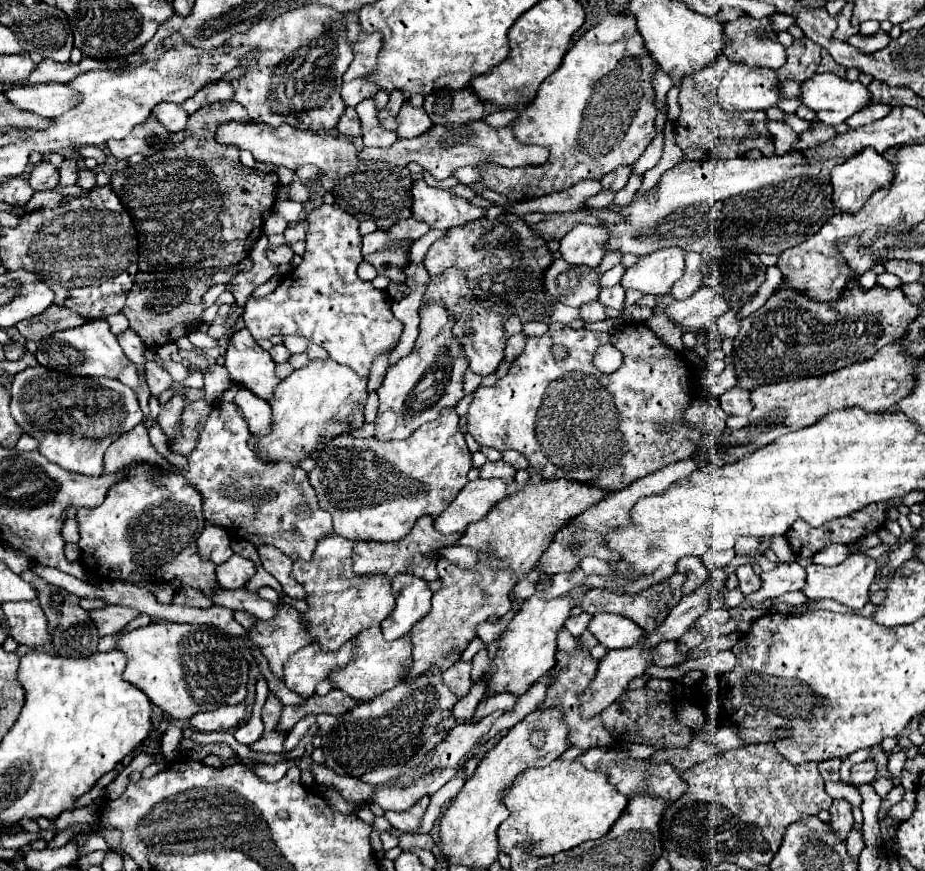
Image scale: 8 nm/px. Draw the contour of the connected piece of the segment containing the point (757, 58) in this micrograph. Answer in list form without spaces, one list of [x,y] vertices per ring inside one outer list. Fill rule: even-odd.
[[[742,15],[736,21],[724,25],[728,45],[724,55],[734,63],[746,63],[750,67],[778,69],[786,63],[786,49],[778,41],[778,33],[772,27],[770,17],[754,19]]]

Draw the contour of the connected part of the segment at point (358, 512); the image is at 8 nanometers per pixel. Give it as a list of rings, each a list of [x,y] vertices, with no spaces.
[[[452,407],[402,441],[354,439],[346,433],[322,441],[314,451],[316,467],[310,471],[310,485],[318,491],[320,507],[332,515],[334,531],[358,541],[398,541],[412,531],[418,517],[438,517],[468,483],[468,471],[472,467],[472,455],[458,429],[458,421],[460,417]]]

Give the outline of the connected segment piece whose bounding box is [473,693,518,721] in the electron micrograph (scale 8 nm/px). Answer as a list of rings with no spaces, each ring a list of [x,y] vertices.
[[[498,693],[486,701],[482,701],[478,707],[476,707],[476,713],[474,713],[473,720],[480,721],[482,717],[486,717],[488,713],[496,711],[496,709],[512,709],[514,703],[518,701],[516,695],[510,695],[510,693]]]

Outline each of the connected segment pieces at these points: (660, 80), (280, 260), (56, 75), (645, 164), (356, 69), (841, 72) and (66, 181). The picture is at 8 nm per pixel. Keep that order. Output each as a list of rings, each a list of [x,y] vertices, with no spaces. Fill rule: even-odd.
[[[657,65],[656,72],[654,74],[654,91],[656,91],[656,99],[658,103],[666,109],[666,93],[674,87],[672,79],[662,71],[662,68]]]
[[[284,243],[284,245],[268,245],[266,255],[268,255],[270,263],[274,263],[274,265],[284,265],[284,263],[288,263],[288,261],[294,257],[294,251],[292,251],[292,247],[286,245],[286,243]]]
[[[82,57],[82,61],[78,65],[68,63],[56,63],[52,59],[44,59],[42,63],[38,63],[38,67],[32,71],[30,79],[26,81],[26,85],[38,85],[38,83],[46,83],[46,81],[70,81],[76,75],[84,73],[84,71],[92,71],[92,69],[114,69],[118,67],[118,63],[104,63],[104,61],[96,61],[90,57]]]
[[[664,131],[657,132],[654,140],[649,144],[644,153],[634,163],[632,174],[643,175],[655,167],[662,155],[664,148]]]
[[[360,29],[358,39],[356,39],[356,41],[348,41],[348,43],[350,43],[352,51],[354,51],[354,61],[352,61],[352,65],[348,67],[348,71],[344,73],[344,81],[352,81],[352,79],[366,77],[366,75],[374,73],[376,67],[378,67],[378,53],[380,53],[380,49],[382,49],[382,33],[370,33],[370,35],[366,35],[366,31]]]
[[[824,51],[824,53],[822,53],[822,61],[820,61],[816,73],[834,73],[834,75],[838,75],[838,77],[844,77],[844,75],[846,75],[846,67],[834,63],[834,59]]]
[[[66,159],[62,163],[62,167],[58,167],[58,171],[60,171],[60,183],[58,183],[58,187],[68,187],[68,185],[76,185],[78,183],[80,171],[78,171],[78,167],[70,165],[70,159]]]

